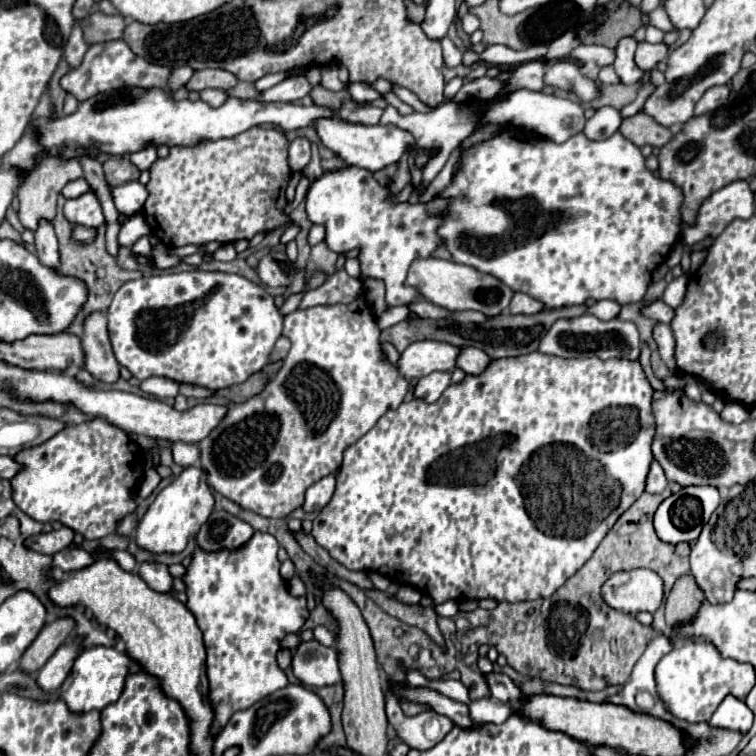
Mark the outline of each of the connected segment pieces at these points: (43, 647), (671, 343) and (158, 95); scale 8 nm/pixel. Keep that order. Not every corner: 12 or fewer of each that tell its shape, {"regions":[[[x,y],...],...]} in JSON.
{"regions":[[[65,616],[47,624],[19,668],[37,672],[75,630]],[[655,324],[653,338],[669,368],[675,368],[675,338],[669,324]],[[125,88],[29,122],[39,144],[125,156],[333,110],[229,98],[219,108]]]}

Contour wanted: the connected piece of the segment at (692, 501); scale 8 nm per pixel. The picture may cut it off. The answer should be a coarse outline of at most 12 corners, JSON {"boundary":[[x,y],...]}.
{"boundary":[[681,488],[655,512],[657,536],[693,542],[717,506],[717,488]]}

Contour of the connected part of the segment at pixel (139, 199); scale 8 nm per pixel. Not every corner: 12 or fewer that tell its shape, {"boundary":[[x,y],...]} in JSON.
{"boundary":[[141,182],[111,188],[117,210],[141,212],[149,196]]}

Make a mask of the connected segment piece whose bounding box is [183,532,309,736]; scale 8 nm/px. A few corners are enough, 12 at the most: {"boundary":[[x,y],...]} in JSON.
{"boundary":[[279,542],[197,548],[183,576],[207,648],[211,736],[287,686],[309,612]]}

